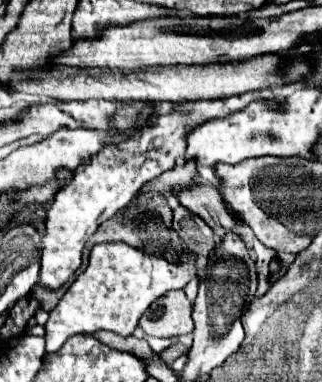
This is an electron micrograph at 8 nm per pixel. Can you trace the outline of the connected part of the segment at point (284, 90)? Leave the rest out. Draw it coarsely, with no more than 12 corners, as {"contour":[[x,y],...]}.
{"contour":[[301,86],[180,102],[104,146],[46,208],[40,282],[60,288],[102,222],[174,168],[188,132]]}

